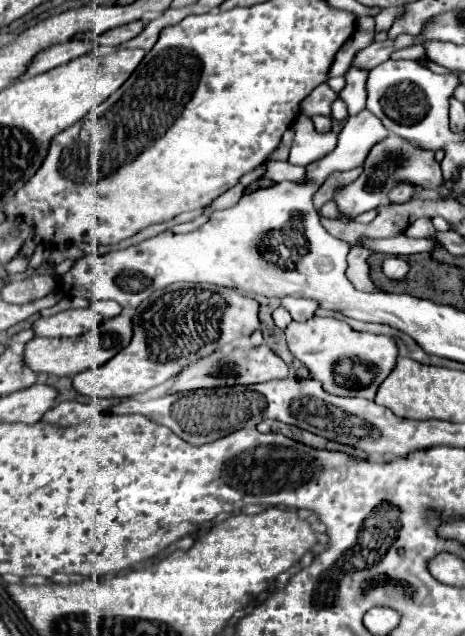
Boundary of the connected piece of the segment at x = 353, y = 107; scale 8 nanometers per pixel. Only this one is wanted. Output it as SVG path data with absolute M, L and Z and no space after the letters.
M352 66L344 74L346 86L338 94L338 98L346 104L348 116L354 116L360 110L364 110L364 104L366 104L366 78L368 78L368 70L360 70L356 66Z

